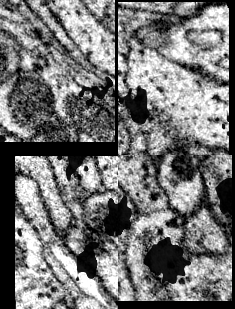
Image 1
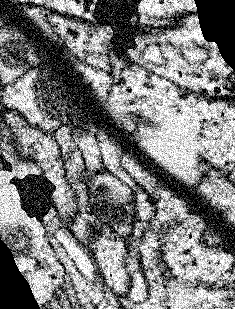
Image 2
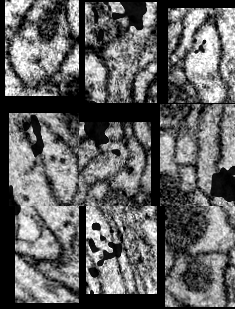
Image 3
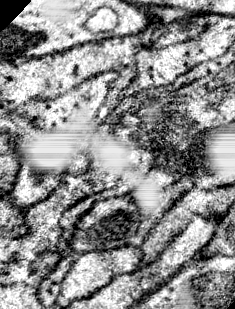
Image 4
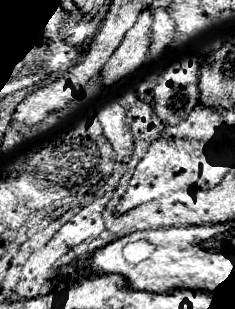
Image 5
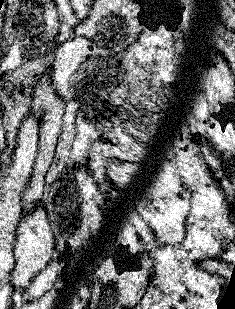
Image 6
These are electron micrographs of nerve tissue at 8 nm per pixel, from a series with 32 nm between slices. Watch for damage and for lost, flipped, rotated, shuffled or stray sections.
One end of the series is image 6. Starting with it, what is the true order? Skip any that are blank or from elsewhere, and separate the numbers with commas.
6, 5, 4, 3, 2, 1

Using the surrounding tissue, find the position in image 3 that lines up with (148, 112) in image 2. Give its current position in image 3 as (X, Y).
(52, 199)

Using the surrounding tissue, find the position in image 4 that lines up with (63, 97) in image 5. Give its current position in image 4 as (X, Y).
(172, 249)

